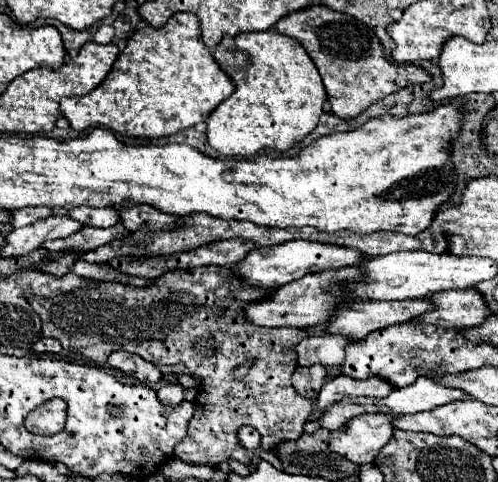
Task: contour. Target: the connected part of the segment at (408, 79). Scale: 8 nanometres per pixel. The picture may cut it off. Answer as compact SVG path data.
M311 5L291 13L283 17L275 29L287 37L297 39L307 49L309 57L321 73L331 111L341 119L355 119L359 113L363 113L373 103L383 101L387 95L409 85L431 81L431 75L421 67L389 61L383 53L379 37L371 31L371 27L325 5Z

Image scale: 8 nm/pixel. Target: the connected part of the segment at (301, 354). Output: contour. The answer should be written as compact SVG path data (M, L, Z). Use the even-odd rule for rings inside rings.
M317 335L303 339L297 347L297 363L299 365L325 365L339 367L345 359L345 345L349 343L343 335Z

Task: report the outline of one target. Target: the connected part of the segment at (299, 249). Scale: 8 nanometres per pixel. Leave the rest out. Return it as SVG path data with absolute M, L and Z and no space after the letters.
M287 241L273 247L259 247L251 251L241 263L237 263L237 273L243 277L245 283L257 285L257 287L269 287L277 289L285 283L291 283L295 279L301 279L307 273L319 273L327 269L343 269L343 267L357 267L365 259L365 255L357 249L339 247L339 245L323 245L313 241Z

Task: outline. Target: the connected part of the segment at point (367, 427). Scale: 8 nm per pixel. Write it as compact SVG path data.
M359 415L357 419L353 419L353 423L347 423L345 427L337 429L331 433L331 441L329 447L333 447L333 451L337 451L339 455L343 455L345 459L365 465L365 463L373 463L375 457L379 455L379 451L391 441L393 437L393 415Z

